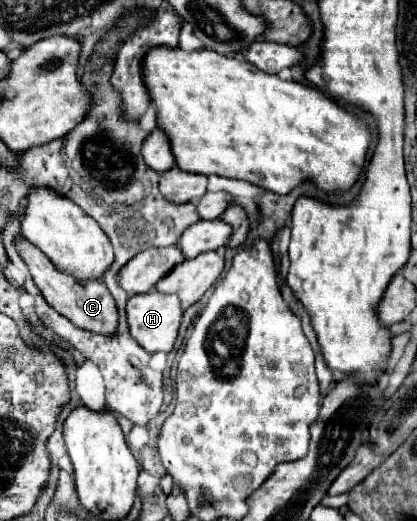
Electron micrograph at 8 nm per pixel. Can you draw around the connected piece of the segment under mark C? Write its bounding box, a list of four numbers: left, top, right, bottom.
[17,238,119,336]

